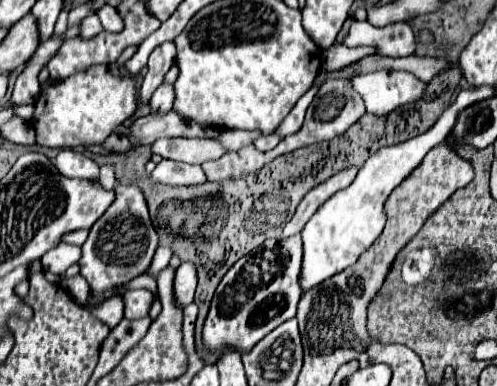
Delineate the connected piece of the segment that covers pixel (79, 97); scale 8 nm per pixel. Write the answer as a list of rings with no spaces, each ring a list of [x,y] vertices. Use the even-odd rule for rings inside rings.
[[[106,65],[90,67],[88,71],[66,77],[56,87],[48,87],[38,95],[32,119],[36,129],[36,143],[56,149],[102,143],[116,125],[120,125],[134,113],[134,109],[136,85],[130,77],[112,77]],[[94,69],[104,69],[104,73]]]

